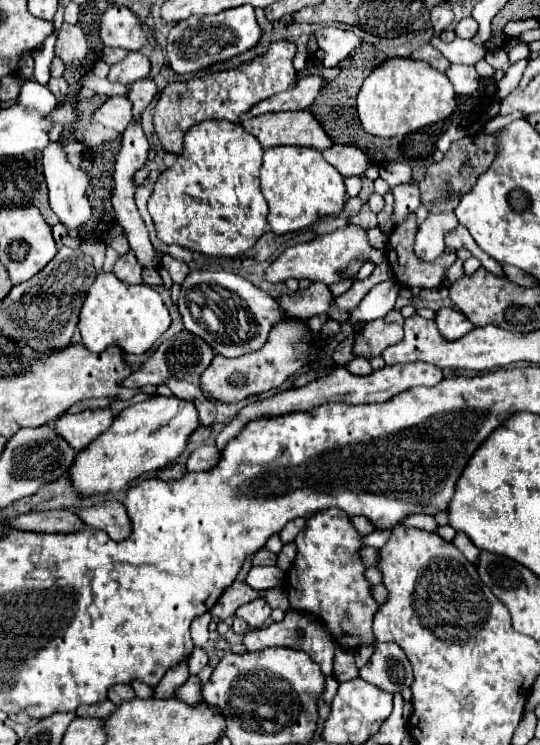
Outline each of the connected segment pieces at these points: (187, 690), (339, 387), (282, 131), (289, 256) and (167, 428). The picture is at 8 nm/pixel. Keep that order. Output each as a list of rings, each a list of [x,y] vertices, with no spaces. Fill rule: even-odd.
[[[191,675],[177,691],[175,691],[175,697],[189,703],[189,705],[197,705],[201,703],[201,683],[199,683],[199,677],[197,675]]]
[[[401,363],[401,365],[391,365],[391,367],[383,367],[379,371],[373,371],[371,375],[359,377],[359,375],[351,375],[345,367],[335,367],[329,375],[305,385],[305,387],[293,387],[287,389],[283,393],[277,393],[273,397],[267,399],[255,399],[251,403],[247,403],[241,413],[237,415],[235,421],[231,421],[227,427],[223,427],[223,431],[217,435],[217,447],[225,449],[225,445],[251,421],[251,419],[259,419],[269,417],[269,415],[283,415],[283,413],[291,413],[291,411],[305,411],[305,409],[313,409],[321,403],[327,401],[345,401],[345,403],[385,403],[391,397],[395,397],[397,393],[403,393],[411,387],[433,387],[443,379],[443,373],[439,367],[427,365],[427,363]]]
[[[309,111],[265,113],[259,117],[247,117],[241,125],[257,137],[263,149],[279,145],[301,145],[323,151],[333,145],[319,121]]]
[[[345,225],[329,235],[321,235],[309,243],[303,245],[293,245],[289,249],[285,249],[277,261],[271,263],[271,267],[267,269],[267,281],[271,283],[279,283],[279,281],[287,281],[289,277],[295,279],[309,279],[309,281],[321,281],[325,285],[331,283],[339,283],[345,279],[355,281],[359,269],[363,263],[381,263],[385,261],[385,253],[371,247],[371,243],[367,241],[367,231],[359,225]]]
[[[151,395],[149,399],[123,409],[105,433],[101,433],[87,449],[77,453],[71,467],[71,479],[77,493],[89,497],[119,491],[139,475],[163,469],[183,453],[189,435],[197,427],[199,417],[195,405],[175,395]]]

